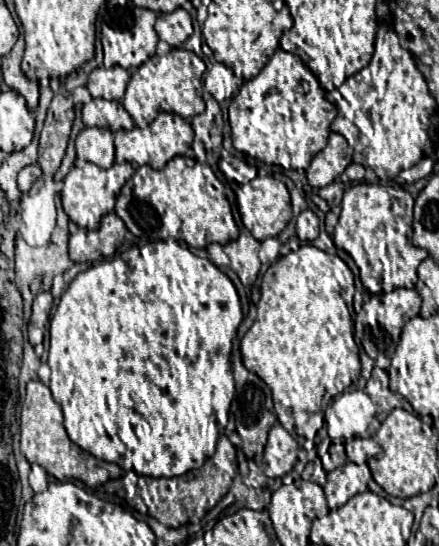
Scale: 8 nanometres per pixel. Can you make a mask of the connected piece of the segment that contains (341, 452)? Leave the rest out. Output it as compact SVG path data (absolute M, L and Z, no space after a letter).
M329 437L322 440L316 447L317 454L326 472L330 472L347 463L344 445L334 442Z

